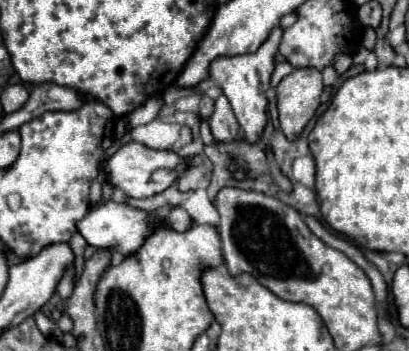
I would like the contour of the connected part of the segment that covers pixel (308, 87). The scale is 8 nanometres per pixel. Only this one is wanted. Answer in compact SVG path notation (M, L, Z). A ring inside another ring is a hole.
M313 67L295 69L277 87L277 109L281 129L287 139L295 141L319 107L323 93L321 73Z

